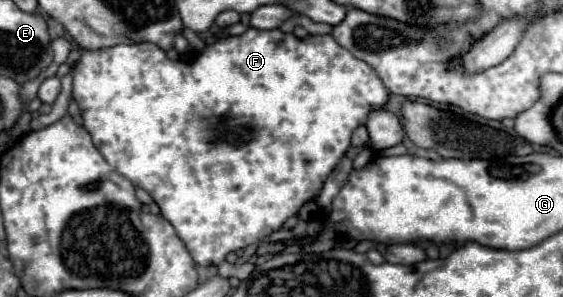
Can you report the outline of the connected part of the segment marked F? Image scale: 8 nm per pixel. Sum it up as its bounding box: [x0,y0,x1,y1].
[74,27,388,265]

